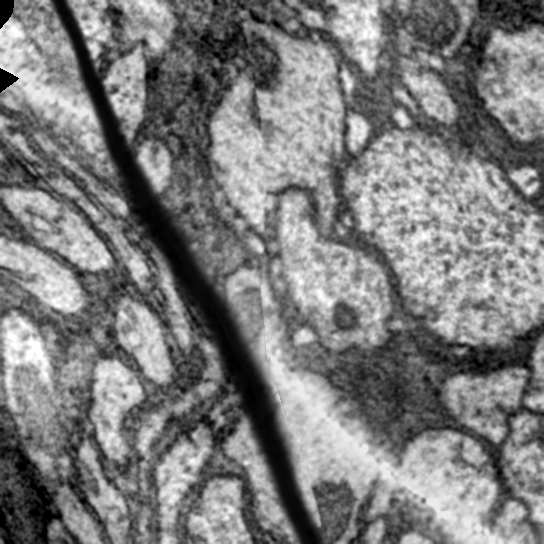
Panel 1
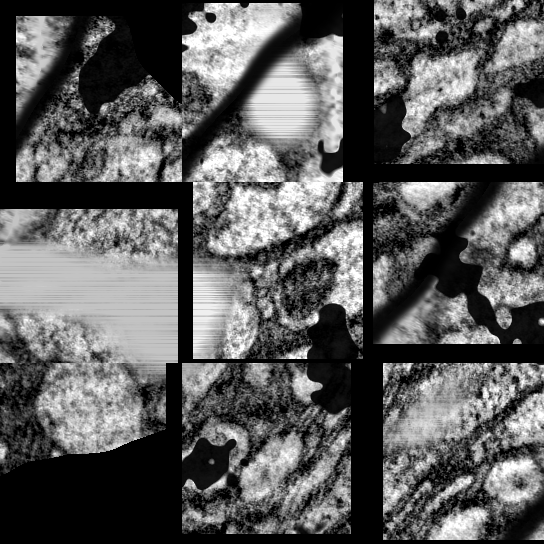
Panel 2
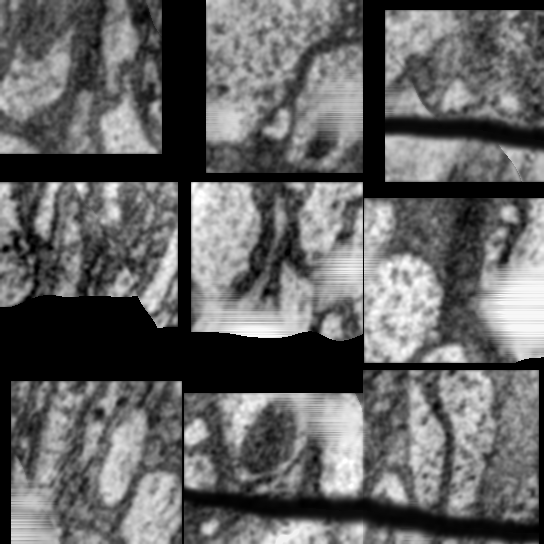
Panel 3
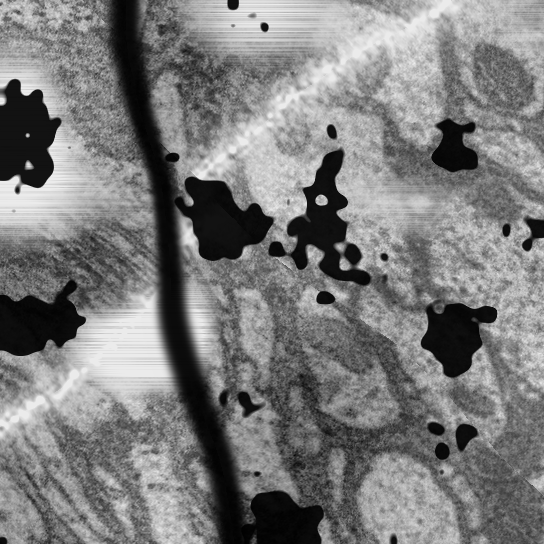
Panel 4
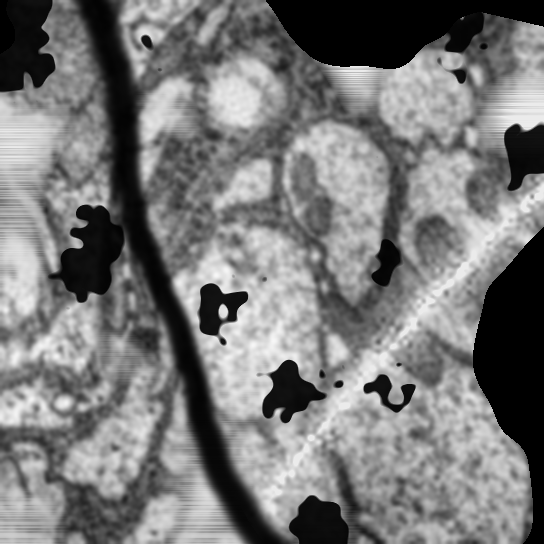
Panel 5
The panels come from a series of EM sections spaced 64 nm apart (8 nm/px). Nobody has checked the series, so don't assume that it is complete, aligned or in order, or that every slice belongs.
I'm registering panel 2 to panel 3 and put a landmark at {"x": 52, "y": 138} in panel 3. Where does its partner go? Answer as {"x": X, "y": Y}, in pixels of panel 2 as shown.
{"x": 490, "y": 139}

